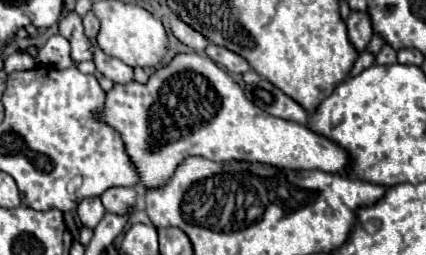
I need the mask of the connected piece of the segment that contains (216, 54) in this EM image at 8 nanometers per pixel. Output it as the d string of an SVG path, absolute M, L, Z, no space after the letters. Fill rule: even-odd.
M208 44L206 52L208 52L208 56L210 56L220 68L224 68L224 70L228 70L228 72L248 72L248 70L250 70L250 66L248 66L248 62L246 62L244 58L240 58L238 54L230 52L230 50L224 50L222 46Z

